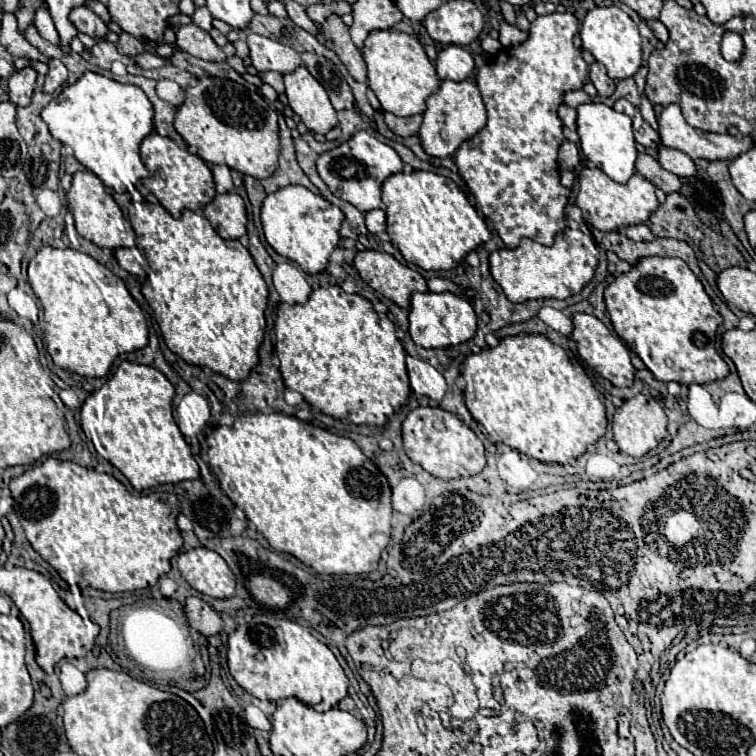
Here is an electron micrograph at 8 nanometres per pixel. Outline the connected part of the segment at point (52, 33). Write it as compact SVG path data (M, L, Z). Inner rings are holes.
M44 2L38 10L36 10L36 16L34 16L34 26L38 30L38 34L46 40L50 40L52 44L58 44L60 42L60 36L54 28L54 22L50 20L50 12L48 12L48 4Z

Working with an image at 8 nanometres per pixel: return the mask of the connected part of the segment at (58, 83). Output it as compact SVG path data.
M50 60L48 62L48 68L50 70L46 74L46 82L42 86L42 92L54 94L54 92L58 92L64 86L64 82L68 78L68 70L66 70L66 66L60 60Z

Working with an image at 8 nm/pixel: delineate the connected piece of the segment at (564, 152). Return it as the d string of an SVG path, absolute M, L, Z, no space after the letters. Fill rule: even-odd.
M564 140L562 146L560 146L560 152L558 152L558 164L562 170L572 170L574 166L578 166L580 162L580 156L578 156L578 146Z

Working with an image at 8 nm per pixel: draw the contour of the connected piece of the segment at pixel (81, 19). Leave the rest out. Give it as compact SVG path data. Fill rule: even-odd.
M78 6L70 12L70 20L72 24L78 28L78 32L84 32L88 36L94 36L94 38L102 38L104 34L108 34L108 28L106 28L106 22L100 20L92 10L88 10L86 6Z

